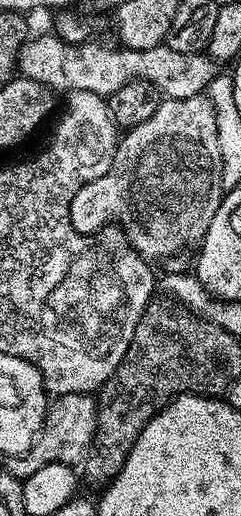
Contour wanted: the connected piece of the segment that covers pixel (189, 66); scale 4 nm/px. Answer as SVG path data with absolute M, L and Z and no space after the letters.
M53 33L29 38L20 50L19 74L52 88L56 93L85 91L110 96L135 79L151 83L164 99L185 99L205 94L218 74L218 64L211 55L178 53L166 45L132 51L129 47L99 47L93 41L67 44Z

